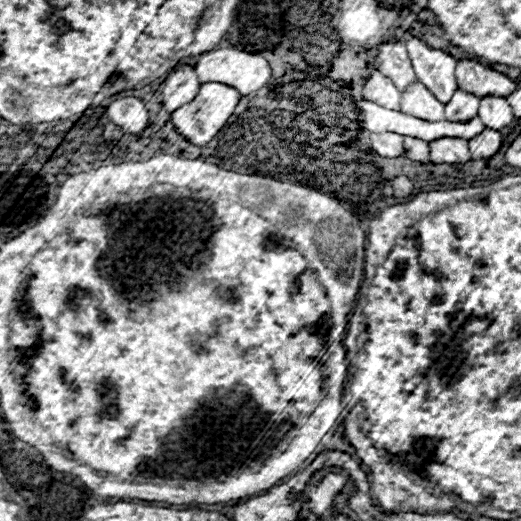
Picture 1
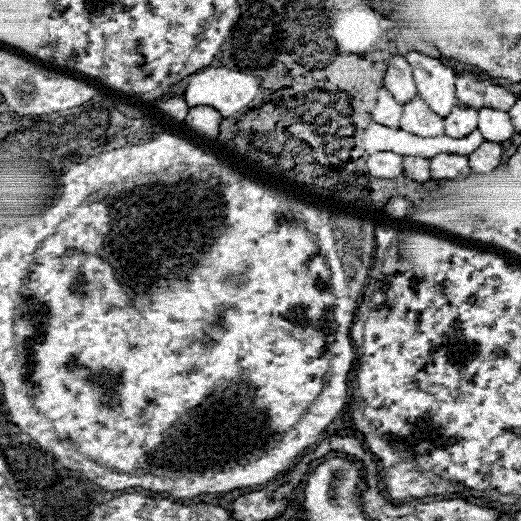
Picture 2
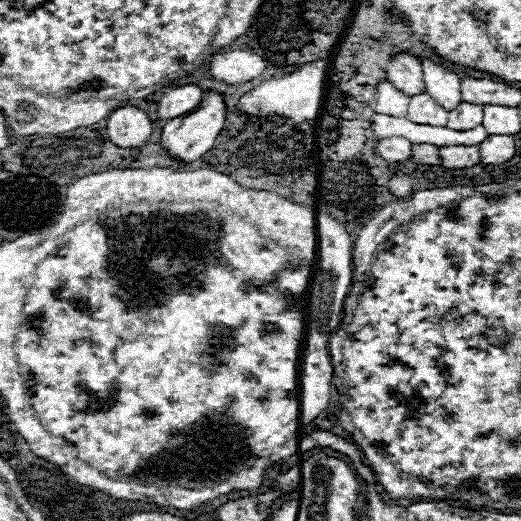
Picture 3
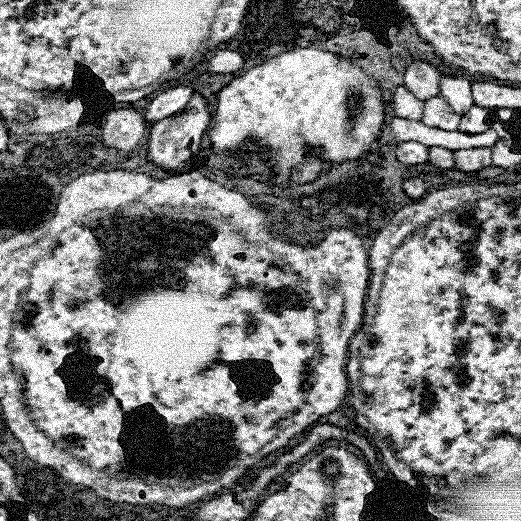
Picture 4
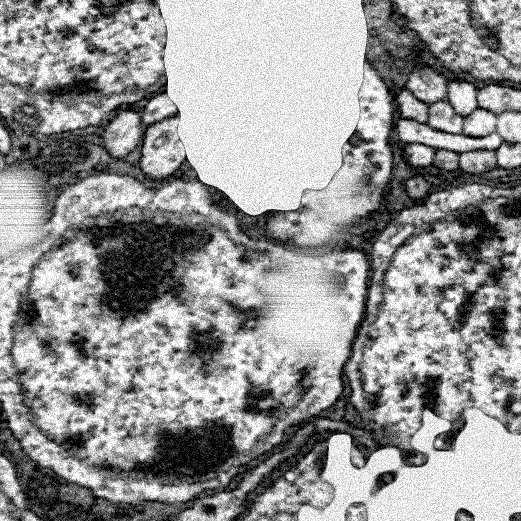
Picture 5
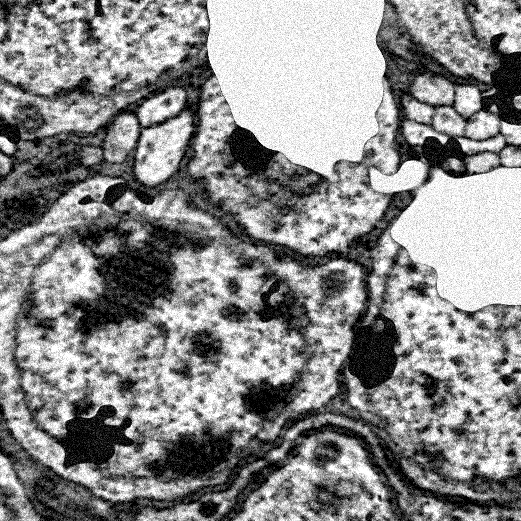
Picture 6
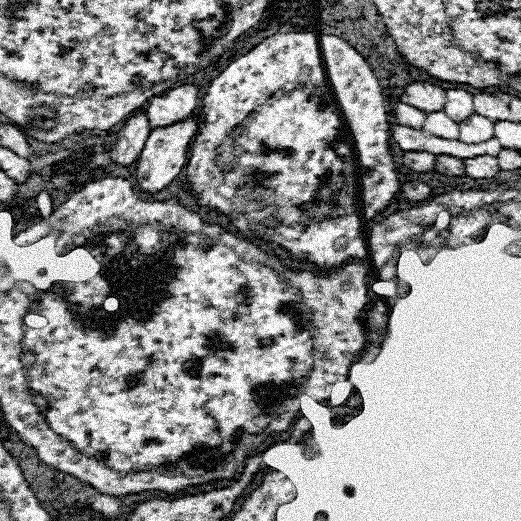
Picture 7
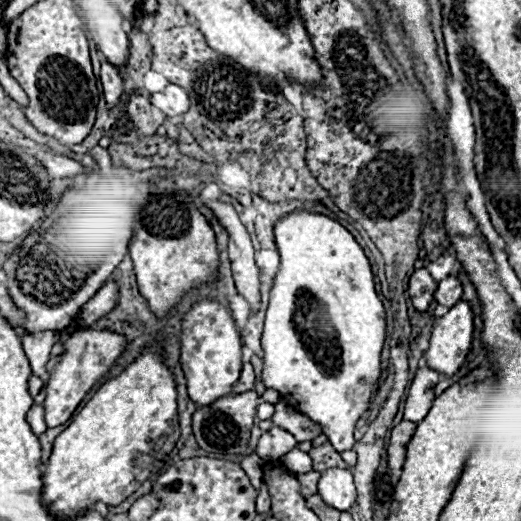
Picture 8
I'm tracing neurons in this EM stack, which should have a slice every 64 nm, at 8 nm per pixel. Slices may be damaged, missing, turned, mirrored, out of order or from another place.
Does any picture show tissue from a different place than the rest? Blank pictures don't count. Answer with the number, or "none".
8

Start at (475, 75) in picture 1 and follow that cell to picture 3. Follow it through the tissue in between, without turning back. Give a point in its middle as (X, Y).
(476, 91)

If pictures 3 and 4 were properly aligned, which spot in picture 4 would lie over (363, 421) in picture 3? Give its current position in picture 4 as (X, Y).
(376, 423)

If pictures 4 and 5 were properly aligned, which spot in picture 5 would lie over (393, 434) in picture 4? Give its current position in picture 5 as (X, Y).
(393, 434)

